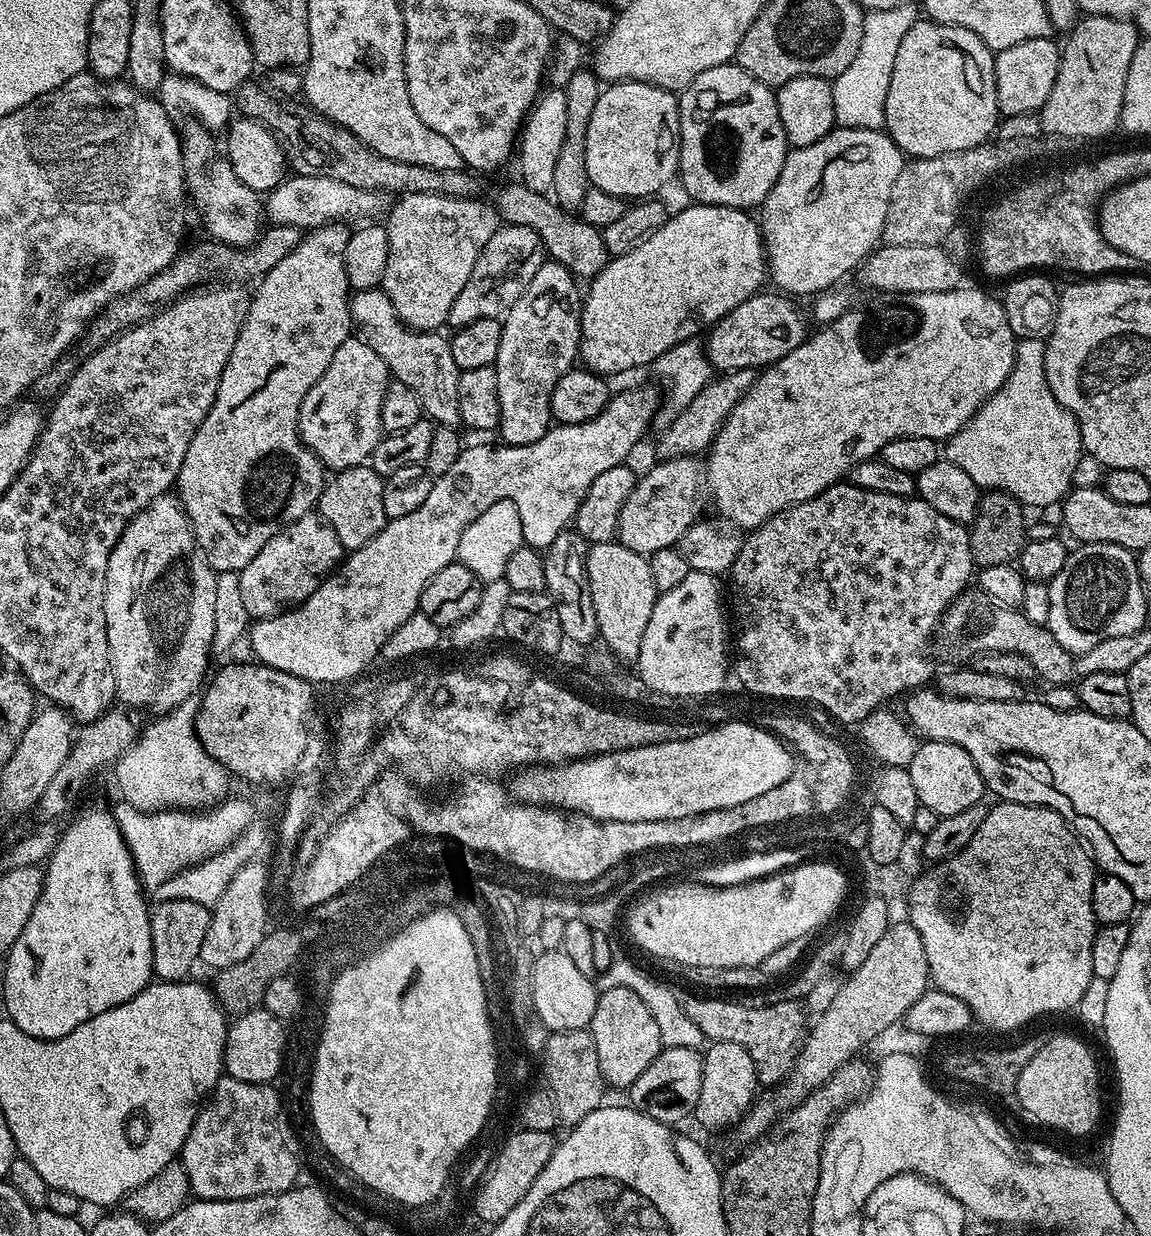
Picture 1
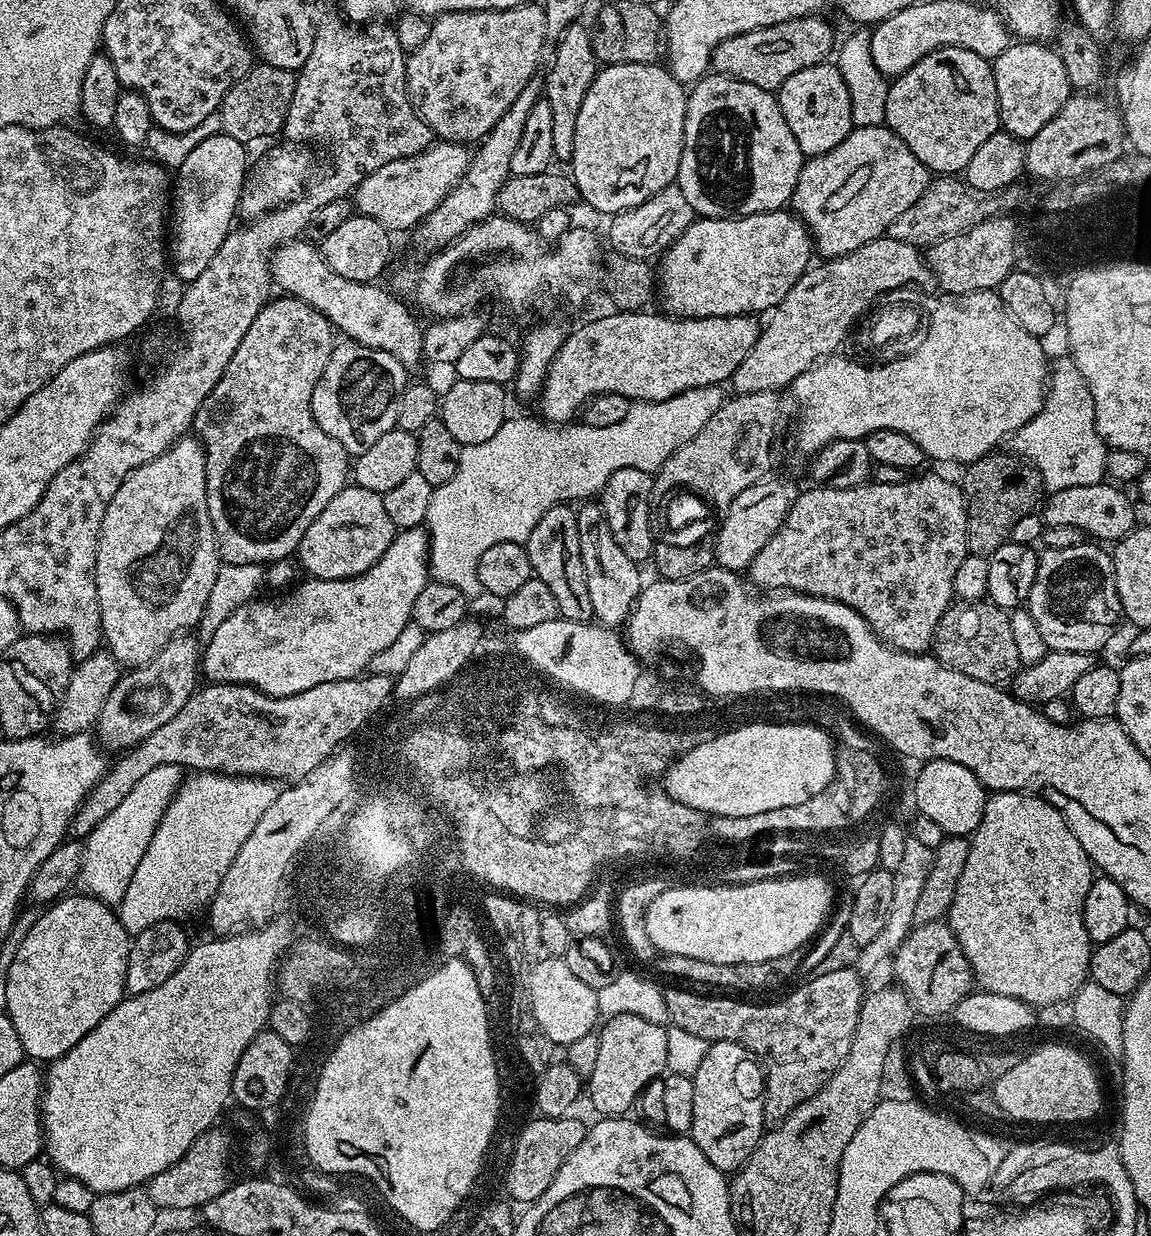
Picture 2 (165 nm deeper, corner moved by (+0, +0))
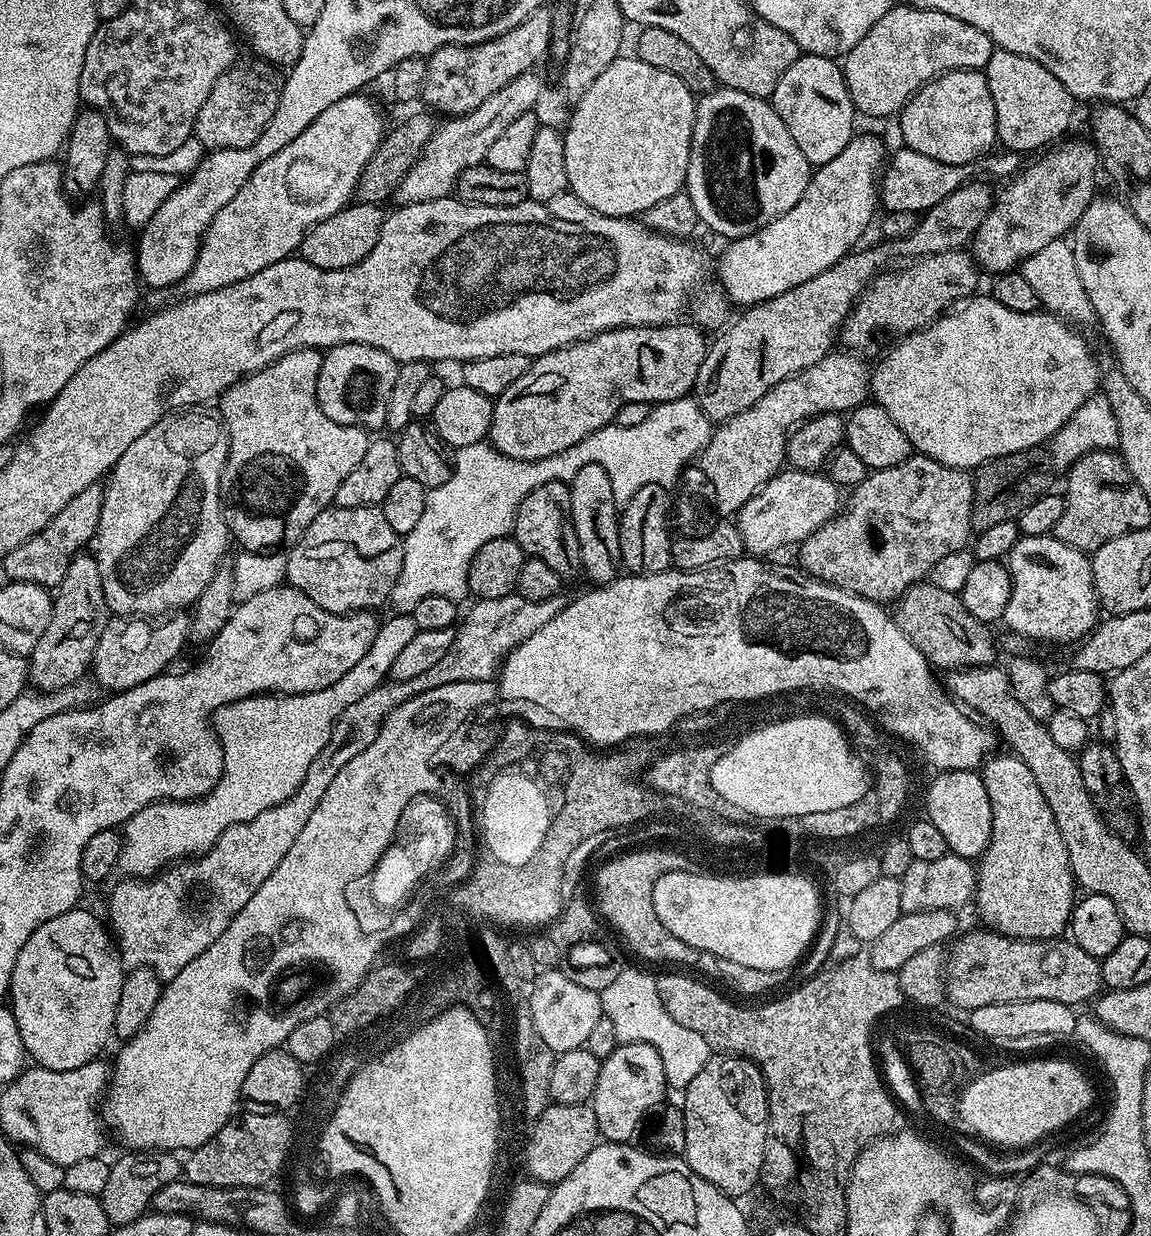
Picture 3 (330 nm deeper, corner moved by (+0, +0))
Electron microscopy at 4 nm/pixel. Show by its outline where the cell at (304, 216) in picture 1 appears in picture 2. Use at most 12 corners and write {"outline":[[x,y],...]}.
{"outline":[[433,142],[378,166],[354,208],[415,229],[466,174],[465,145]]}

